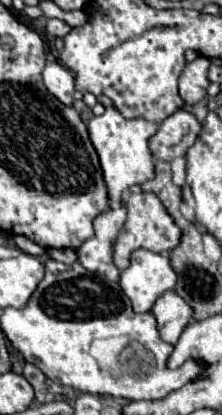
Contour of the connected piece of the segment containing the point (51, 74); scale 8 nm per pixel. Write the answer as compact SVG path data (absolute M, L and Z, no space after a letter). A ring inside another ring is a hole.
M57 61L47 63L45 69L43 69L43 83L45 83L47 91L53 93L63 105L73 103L75 83L73 83L73 75L71 75L71 71L67 67L63 67Z

